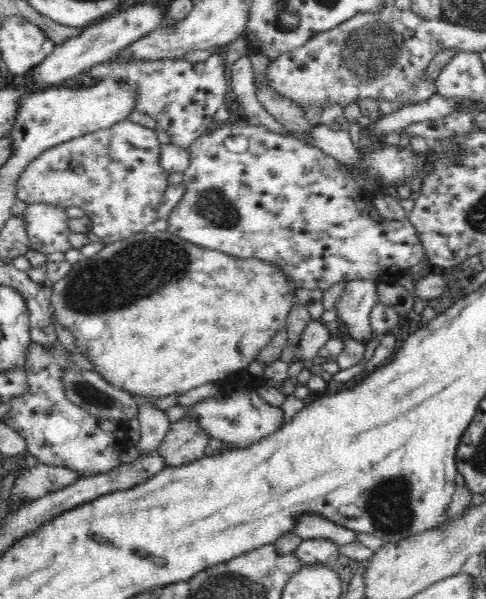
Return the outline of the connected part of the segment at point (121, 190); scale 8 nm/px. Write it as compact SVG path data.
M129 120L60 143L25 167L17 182L16 199L27 204L81 207L104 246L133 237L157 221L158 205L169 185L169 174L161 170L160 145L155 130Z

